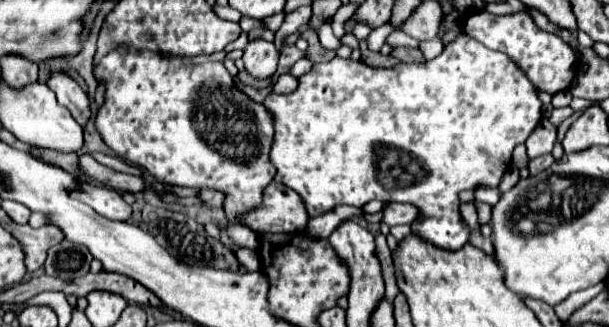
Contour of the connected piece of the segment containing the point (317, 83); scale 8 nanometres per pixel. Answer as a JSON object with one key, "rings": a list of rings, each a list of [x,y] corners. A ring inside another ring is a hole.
{"rings":[[[461,33],[455,43],[449,43],[437,59],[425,61],[425,63],[399,63],[399,65],[387,67],[387,69],[385,67],[377,67],[375,69],[375,67],[365,65],[363,61],[351,61],[351,59],[339,59],[339,57],[331,59],[329,63],[317,63],[317,65],[311,67],[309,73],[299,77],[297,91],[293,91],[289,95],[277,95],[277,93],[271,91],[265,97],[263,107],[267,107],[267,111],[271,113],[273,127],[275,127],[273,147],[271,147],[271,163],[277,169],[275,181],[277,183],[285,183],[295,193],[299,193],[299,197],[303,199],[303,203],[307,207],[309,217],[323,215],[323,213],[331,211],[337,205],[363,207],[371,199],[411,203],[411,205],[415,205],[419,209],[419,215],[421,215],[415,223],[411,223],[411,233],[419,235],[421,239],[425,239],[431,245],[437,245],[441,249],[451,249],[451,251],[461,249],[469,241],[469,227],[467,227],[467,223],[463,223],[463,219],[459,215],[459,191],[463,191],[463,189],[477,189],[477,187],[483,187],[483,185],[485,187],[499,187],[503,173],[509,169],[509,161],[511,161],[513,149],[519,143],[525,143],[527,137],[537,127],[537,123],[541,121],[541,101],[537,97],[537,89],[525,77],[525,73],[515,63],[511,63],[511,59],[507,55],[483,47],[479,41],[471,39],[465,33]],[[379,149],[397,149],[397,151],[409,153],[417,161],[421,171],[407,171],[409,167],[399,167],[399,165],[397,167],[383,167]]]}

